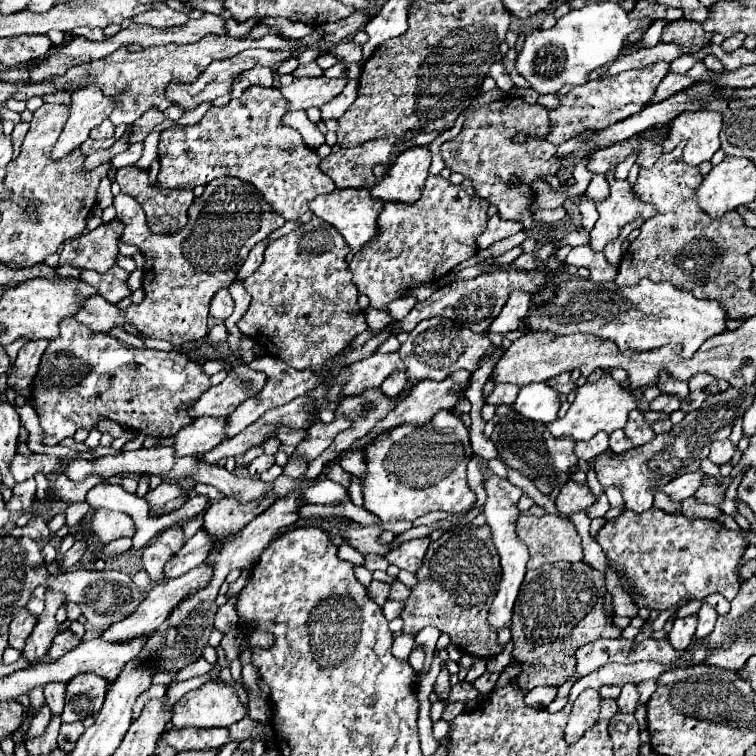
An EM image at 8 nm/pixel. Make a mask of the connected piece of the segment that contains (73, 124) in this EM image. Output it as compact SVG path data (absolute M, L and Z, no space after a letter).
M93 85L71 93L71 97L71 115L57 145L53 147L53 159L61 159L69 151L77 149L89 137L89 131L107 119L117 105L117 97L107 97L99 87Z

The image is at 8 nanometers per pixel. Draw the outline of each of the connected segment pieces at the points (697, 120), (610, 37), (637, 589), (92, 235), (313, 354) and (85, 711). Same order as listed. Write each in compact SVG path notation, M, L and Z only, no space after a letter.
M683 111L671 121L669 137L663 141L663 153L669 153L677 143L683 143L683 161L687 165L701 165L719 149L721 125L723 117L715 111Z
M593 3L583 9L569 11L551 29L535 29L525 37L523 51L517 57L517 71L539 93L557 93L565 83L581 85L587 73L617 59L627 37L635 31L647 31L651 19L629 19L619 3Z
M655 507L641 515L625 511L609 519L595 541L607 553L607 559L613 559L613 569L621 571L623 579L635 579L631 595L637 607L665 611L681 599L711 593L721 593L727 601L733 601L739 591L737 565L747 541L717 521L669 515Z
M113 219L89 233L83 233L81 237L65 241L59 265L93 269L97 273L109 271L117 265L119 239L123 235L123 229L125 225L119 219Z
M311 217L309 223L299 225L285 237L279 237L265 249L265 259L261 267L245 279L245 289L253 297L247 313L237 321L237 327L243 335L251 337L255 343L265 347L269 355L283 359L295 369L311 369L319 373L335 353L345 349L359 333L367 329L365 315L357 305L357 287L351 281L351 269L345 261L349 247L341 233L319 219Z
M77 675L67 683L63 721L83 721L85 717L97 715L103 705L109 681L97 675Z

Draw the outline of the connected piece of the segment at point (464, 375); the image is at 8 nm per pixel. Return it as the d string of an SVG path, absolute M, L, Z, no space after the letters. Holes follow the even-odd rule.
M455 371L453 375L449 375L449 377L443 379L443 381L425 379L425 381L417 383L417 385L413 387L413 395L409 395L409 399L405 399L405 403L399 403L399 405L395 407L395 411L391 411L385 419L381 419L381 423L377 423L377 427L373 427L373 431L371 431L369 435L365 435L363 439L355 441L349 449L361 449L361 447L367 445L369 441L373 441L381 431L387 431L387 429L397 427L397 425L401 425L401 423L413 423L413 425L427 423L437 409L449 409L449 411L451 411L453 405L457 405L457 401L465 397L465 385L469 383L469 379L471 379L471 373L469 373L469 371ZM455 387L459 387L459 391L455 391Z

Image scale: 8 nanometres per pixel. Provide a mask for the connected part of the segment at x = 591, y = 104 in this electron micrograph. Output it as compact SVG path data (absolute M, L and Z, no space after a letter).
M655 63L651 67L623 71L615 77L605 77L605 79L589 81L581 87L573 87L561 99L561 105L551 111L553 131L549 133L549 141L561 145L563 141L567 141L569 137L577 135L583 129L601 131L601 129L615 125L617 121L623 121L623 119L639 113L645 107L645 103L653 97L653 91L656 91L663 77L667 75L667 65L669 63Z

